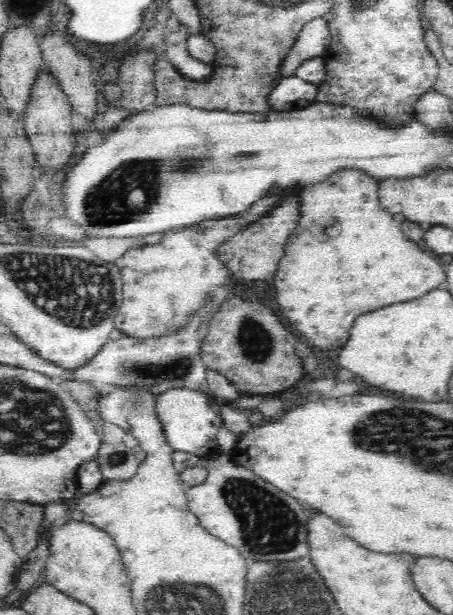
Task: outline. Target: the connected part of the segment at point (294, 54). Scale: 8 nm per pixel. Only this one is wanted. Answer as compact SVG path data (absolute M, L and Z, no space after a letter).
M324 17L316 18L308 22L302 30L294 46L288 50L282 66L280 66L280 76L288 78L294 74L294 70L306 60L314 56L322 57L329 45L331 34L328 23Z

